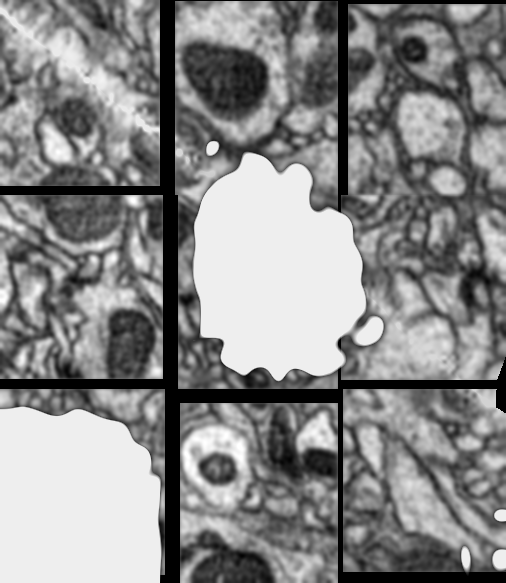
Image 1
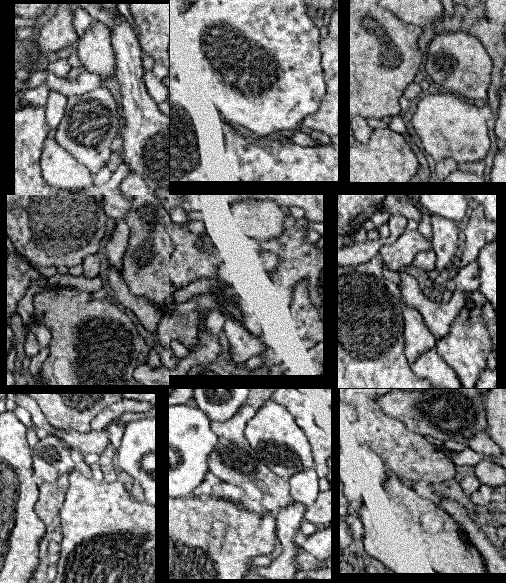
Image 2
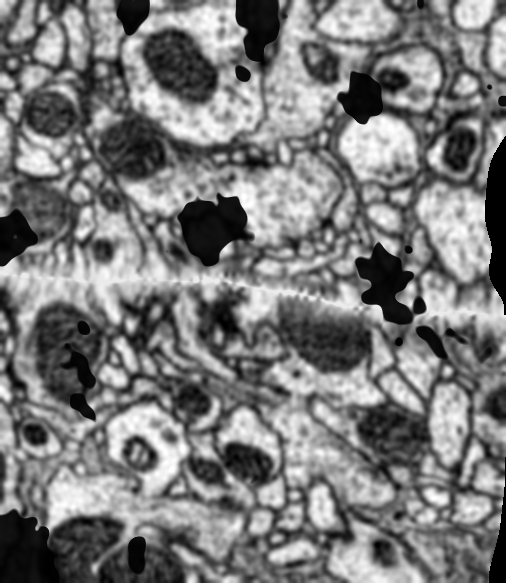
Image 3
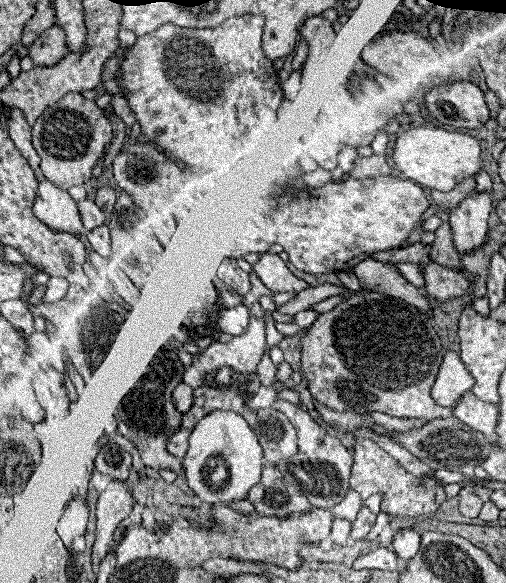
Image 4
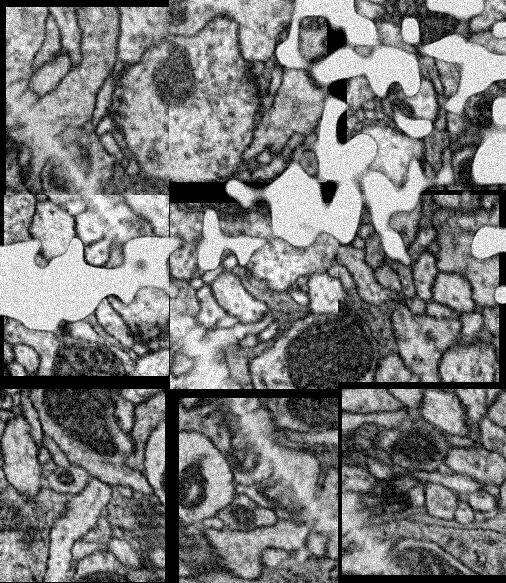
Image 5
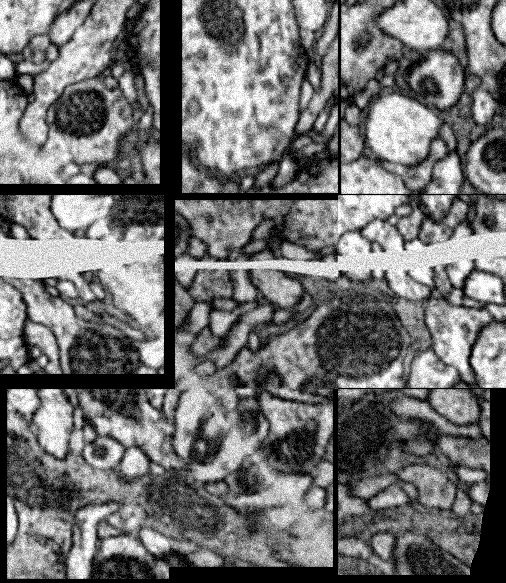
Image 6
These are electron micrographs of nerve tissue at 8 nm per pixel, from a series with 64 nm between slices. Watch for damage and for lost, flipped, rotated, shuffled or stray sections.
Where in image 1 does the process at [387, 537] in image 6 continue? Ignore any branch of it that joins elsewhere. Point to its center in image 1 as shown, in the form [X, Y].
[368, 434]

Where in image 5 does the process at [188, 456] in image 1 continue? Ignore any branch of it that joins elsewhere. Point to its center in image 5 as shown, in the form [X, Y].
[187, 453]

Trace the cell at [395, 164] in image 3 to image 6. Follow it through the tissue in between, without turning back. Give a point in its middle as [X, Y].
[400, 131]

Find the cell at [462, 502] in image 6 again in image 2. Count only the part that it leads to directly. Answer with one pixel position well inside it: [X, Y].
[483, 497]

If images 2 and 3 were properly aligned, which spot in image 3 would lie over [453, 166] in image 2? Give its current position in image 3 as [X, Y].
[378, 194]

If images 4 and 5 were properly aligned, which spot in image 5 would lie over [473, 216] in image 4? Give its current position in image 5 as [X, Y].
[402, 224]

